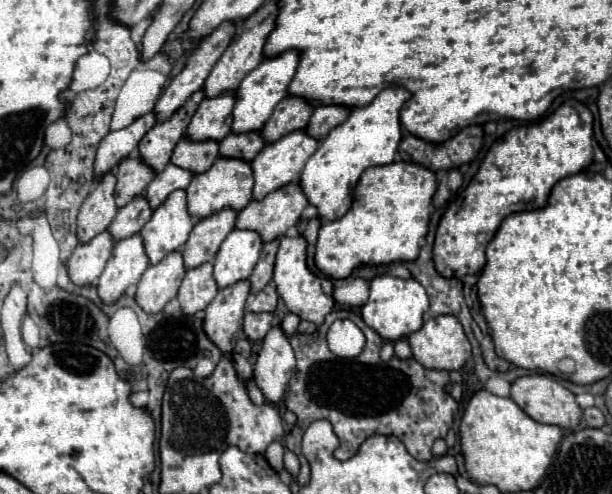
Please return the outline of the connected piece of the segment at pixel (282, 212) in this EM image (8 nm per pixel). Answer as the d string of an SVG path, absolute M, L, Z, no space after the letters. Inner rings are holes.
M298 185L280 187L262 201L250 201L236 217L236 229L256 229L264 243L284 235L286 229L298 223L302 209L308 205Z

